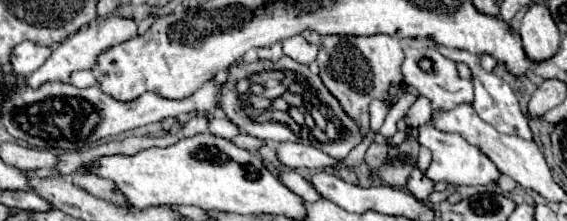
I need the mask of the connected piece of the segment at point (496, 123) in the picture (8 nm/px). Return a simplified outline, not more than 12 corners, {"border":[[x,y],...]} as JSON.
{"border":[[430,41],[472,69],[474,109],[500,133],[534,141],[510,85],[480,67],[478,55]]}

